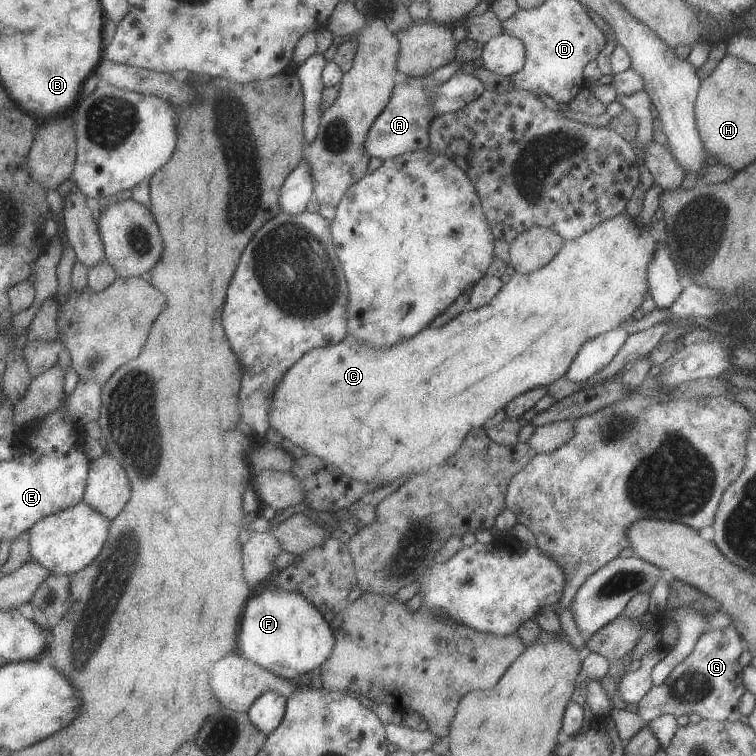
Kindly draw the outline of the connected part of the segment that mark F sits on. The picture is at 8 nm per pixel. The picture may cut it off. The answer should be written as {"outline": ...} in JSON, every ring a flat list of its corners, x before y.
{"outline":[[271,586,261,594,250,598,246,604,245,613,239,634,239,646,236,653,241,653,246,659,255,661,263,668,274,672,283,678,296,677,308,673,313,668,320,668,334,652,336,638,332,623,325,620,324,612,315,606,303,593,280,589]]}

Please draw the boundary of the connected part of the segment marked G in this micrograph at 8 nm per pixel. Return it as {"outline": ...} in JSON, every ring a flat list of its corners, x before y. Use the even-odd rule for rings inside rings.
{"outline":[[731,622,722,629,713,629,699,635,694,644,691,654,687,655,674,669,671,669,669,676,661,684,653,685,645,696,637,703,637,712,647,724,652,718,661,715,671,715,677,718,682,714,699,714,701,719,712,721,738,721,740,712,738,709,739,697,745,692,740,677,742,666,738,663,738,656,744,651,745,646,740,634]]}

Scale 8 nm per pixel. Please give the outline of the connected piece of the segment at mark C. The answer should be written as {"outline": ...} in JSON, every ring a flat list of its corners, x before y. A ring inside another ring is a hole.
{"outline":[[625,211,602,220,581,236,564,241,557,254,541,268,528,274,513,273,485,306,471,310,471,312,459,313,459,316,447,326,429,326,401,346,393,346,387,350,373,350,355,338,348,338,339,344,331,345,331,348,317,347,315,350,311,350,311,354,305,354,293,366,293,370,287,372,281,381,281,386,277,388,277,392,273,396,275,400,270,413,270,426,275,427,295,446,303,448,311,455,327,459,327,462,332,462,352,479,363,481,374,490,391,484,391,481,397,480,401,476,411,478,431,467,443,466,444,462,449,461,459,452,459,447,471,429,479,429,486,420,489,420,498,410,505,408,520,394,537,387,547,387,554,380,563,377,570,362,585,342,611,329,617,329,641,306,641,302,648,292,646,270,655,246,653,238,648,233,650,227,638,225,638,219,633,220,630,214]]}

